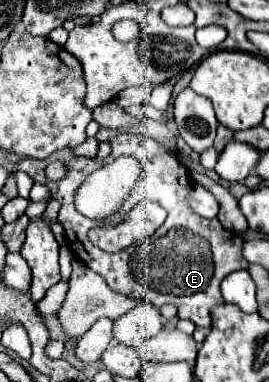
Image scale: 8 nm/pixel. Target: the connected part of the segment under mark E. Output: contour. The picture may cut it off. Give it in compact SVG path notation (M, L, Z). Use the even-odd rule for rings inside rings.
M118 134L110 140L110 146L112 146L112 154L102 162L98 162L96 158L74 158L72 152L68 148L64 148L64 150L54 152L46 160L22 158L16 164L16 168L28 172L28 176L32 176L34 182L48 186L52 198L56 198L62 204L58 220L62 222L62 226L66 230L66 240L68 240L70 252L76 258L80 258L82 262L86 262L86 266L90 266L94 272L98 272L114 292L120 292L120 294L124 294L128 298L136 298L136 300L148 300L158 308L164 304L174 304L178 308L180 318L188 318L196 326L210 330L210 326L212 326L210 310L218 304L224 304L224 298L220 292L220 282L230 272L248 268L248 260L242 256L242 246L246 240L242 240L242 236L238 236L230 230L224 230L216 218L206 220L206 218L194 214L194 210L190 210L190 206L186 204L184 198L186 198L186 190L192 184L192 178L190 178L188 168L178 160L176 154L168 152L164 146L160 146L154 140L148 140L144 136L134 136L134 134ZM120 156L134 156L140 162L140 178L136 180L134 188L130 190L130 196L118 212L114 212L112 216L108 216L104 220L86 218L84 214L80 214L74 208L76 190L86 180L86 176L90 176L94 170L98 170L100 166L106 166L108 162L112 162ZM56 160L64 162L68 172L62 180L52 182L44 176L44 170L50 162L56 162ZM141 200L158 202L168 212L166 222L158 228L162 232L156 230L154 236L140 240L116 254L104 252L88 240L86 234L94 226L122 222Z

